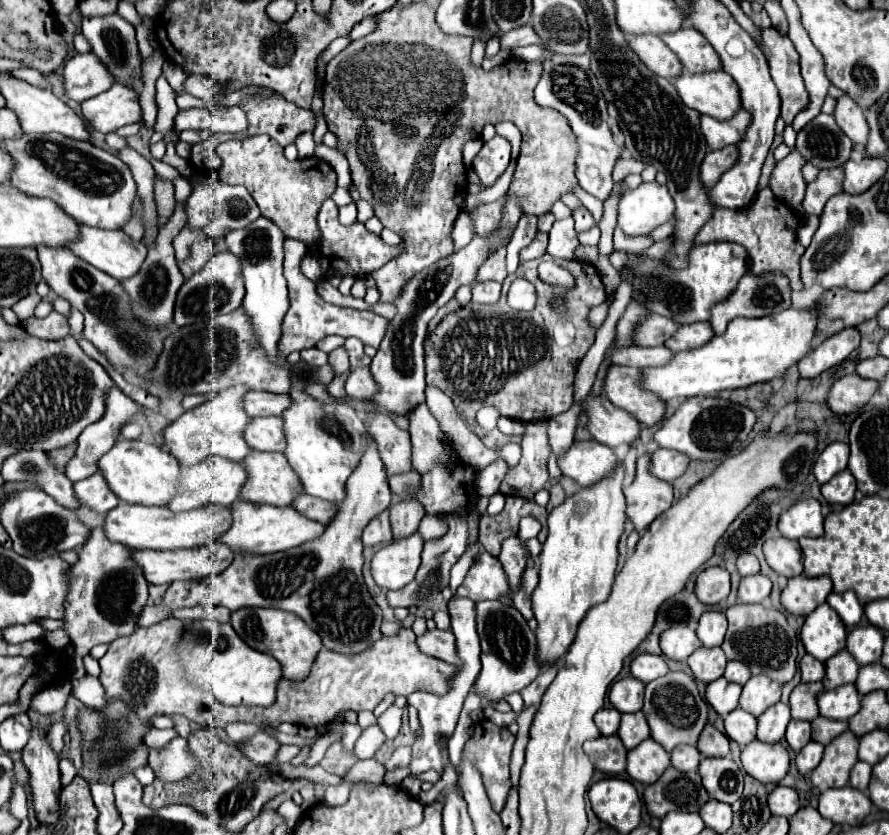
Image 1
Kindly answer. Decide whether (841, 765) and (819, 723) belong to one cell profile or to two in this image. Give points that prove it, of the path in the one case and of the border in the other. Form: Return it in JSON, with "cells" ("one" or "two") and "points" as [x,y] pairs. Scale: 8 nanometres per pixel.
{"cells":"two","points":[[824,747],[830,744],[833,738],[836,738],[848,729]]}

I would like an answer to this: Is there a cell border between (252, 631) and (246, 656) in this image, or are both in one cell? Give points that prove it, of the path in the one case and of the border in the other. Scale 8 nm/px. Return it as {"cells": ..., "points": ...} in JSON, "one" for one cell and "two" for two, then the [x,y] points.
{"cells":"two","points":[[230,623],[235,632],[251,648],[265,654],[270,654],[281,663],[282,678]]}

